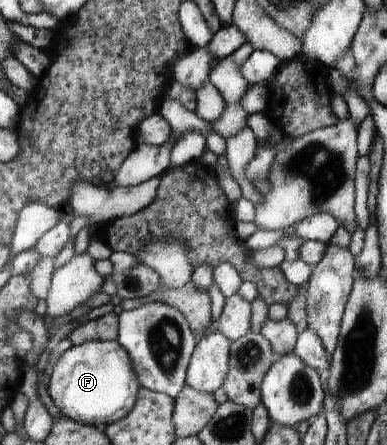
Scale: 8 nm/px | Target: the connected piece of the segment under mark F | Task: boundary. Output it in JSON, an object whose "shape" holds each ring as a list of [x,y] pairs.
{"shape":[[[92,340],[61,354],[47,381],[47,392],[63,416],[81,424],[104,428],[126,418],[142,389],[130,353],[117,341]]]}

